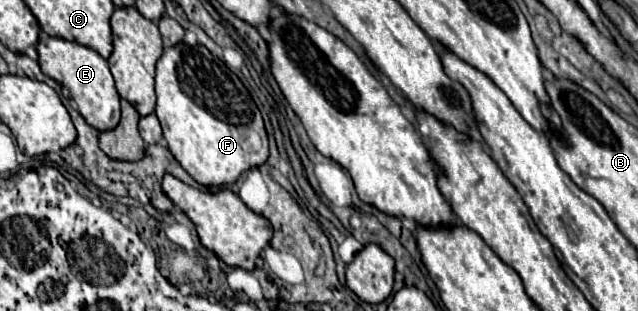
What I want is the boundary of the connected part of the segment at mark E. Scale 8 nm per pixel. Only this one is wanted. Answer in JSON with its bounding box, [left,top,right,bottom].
[37,33,119,131]

